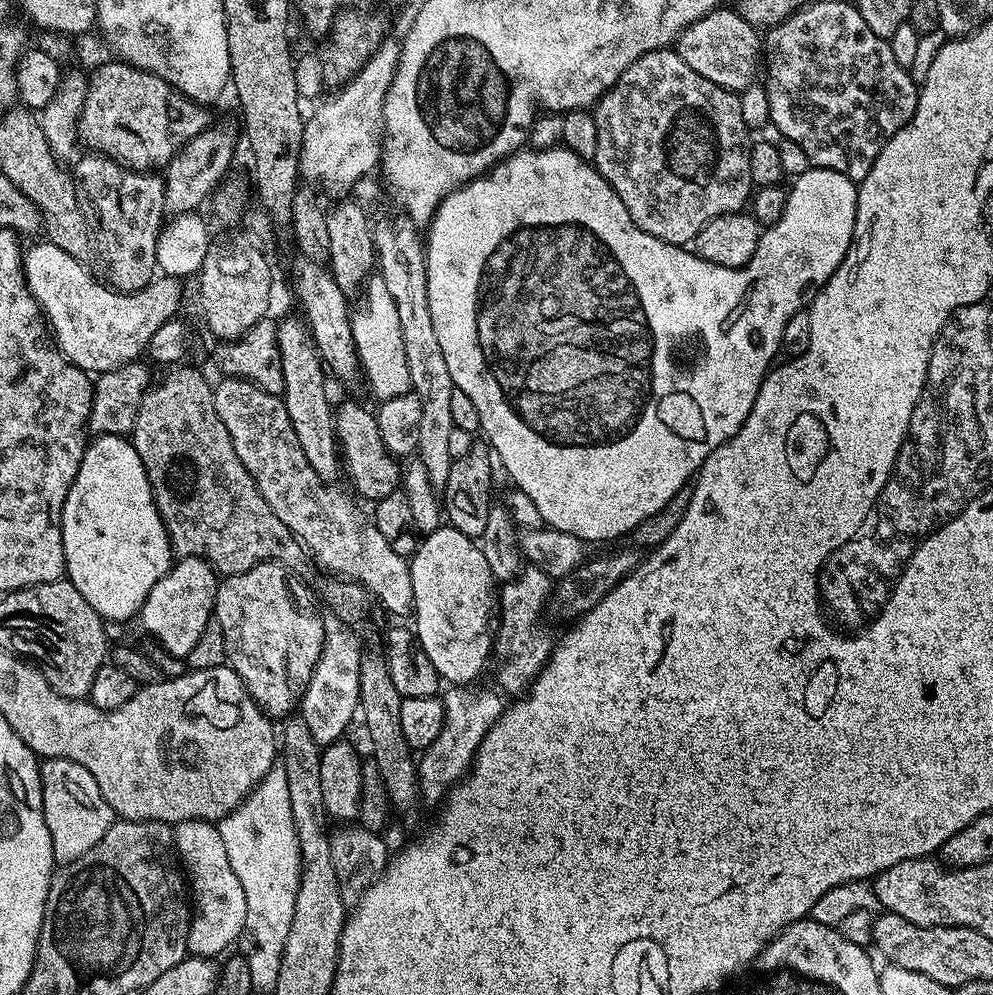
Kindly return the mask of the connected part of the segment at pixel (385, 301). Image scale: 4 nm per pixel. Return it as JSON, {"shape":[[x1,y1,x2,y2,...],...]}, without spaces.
{"shape":[[378,274,369,275,362,291,364,297,351,313,354,346,360,359,363,379,368,379,368,388,377,396,377,401,383,402,406,394,412,387,406,350,403,349,402,327,394,298]]}

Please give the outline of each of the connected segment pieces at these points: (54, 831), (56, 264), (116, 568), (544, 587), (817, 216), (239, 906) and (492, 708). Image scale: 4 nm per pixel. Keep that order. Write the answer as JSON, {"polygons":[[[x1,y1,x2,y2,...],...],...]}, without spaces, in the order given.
{"polygons":[[[66,758,45,759,40,766,40,781,52,858,57,865,63,866,82,858,86,850,94,850,94,846,102,842,106,830,110,830,114,822,114,813,106,798,102,798,102,790,98,790,94,774,90,774,86,766,78,766,78,762,70,762]],[[43,242,23,253,24,277,32,291,33,298,39,302,41,313,51,331,53,341,60,353,70,363,89,374,109,372,127,364,139,361,145,355,154,330,167,320,173,319,180,308,180,284,175,276,157,275,141,292,118,292,107,283,95,280,87,272,85,261,76,260,66,250,56,244]],[[96,436,84,449,78,474,66,494,60,525,66,578,105,621,128,620,131,616,133,619,146,602,154,582,162,579,174,563,168,527,156,509,156,499,142,466,142,458,138,458,138,450,134,450,131,439]],[[524,566,517,576,505,583,498,592,498,627,494,632,494,662,496,680,501,693,516,698,527,693,537,674,544,669,554,647,540,615,545,615,554,591,553,577,535,566]],[[563,146,555,148,532,148,531,150,521,150,513,152,506,160,495,164,491,170,475,180,469,180,467,184,461,184,456,191,451,192,449,196,441,200,436,208,426,231,426,259,428,261,428,301,430,302,430,322,434,322,434,334,438,334,438,342,442,346,442,355,446,357,446,367,450,369,450,378,455,388,462,390,462,394,467,394,474,402,474,407,478,410,480,419,480,432,483,439,490,445,491,451,495,453,504,463,504,468,508,471,508,476,513,481,515,487,522,489,526,494,530,494,534,506,538,506,538,514,542,514,545,525,550,528,557,528,560,532,565,532,571,536,577,536,581,542,588,540,616,540,627,537,638,522,650,518,650,514,658,514,678,490,682,490,700,471,700,467,706,462,706,458,712,453,718,445,723,444,725,440,733,440,734,434,746,422,750,410,754,406,754,398,758,398,758,390,762,386,765,376,768,375,773,367,776,355,781,355,782,349,782,330,786,330,786,322,794,318,794,314,805,311,806,306,811,305,812,299,824,289,824,283,832,277,834,270,843,260,846,260,846,250,850,250,850,242,854,234,854,222,856,221,856,190,857,181,846,178,846,174,838,174,838,170,826,170,825,168,809,167,806,174,795,177,791,181,792,188,787,189,786,208,782,210,782,218,778,222,767,225,760,233,760,241,750,258,741,268,727,268,718,266,714,262,706,262,701,256,687,247,678,244,668,244,664,240,654,238,654,234,646,234,630,218,630,210,622,206,622,198,602,178,602,174,589,161,582,159,578,154,574,154,570,149]],[[184,820,175,825,176,854,186,873,186,884,190,889,190,919,188,922,187,948,189,955,204,959,215,959,226,948,239,941,246,926,246,893,242,890,242,882,230,867,230,858,226,858,226,846,222,842,219,827,211,820]],[[463,685,447,687,442,694,444,722,442,730,417,761,417,789,426,805,439,805,451,787,467,775,482,738,492,728,504,709,503,697,497,691,472,690]]]}

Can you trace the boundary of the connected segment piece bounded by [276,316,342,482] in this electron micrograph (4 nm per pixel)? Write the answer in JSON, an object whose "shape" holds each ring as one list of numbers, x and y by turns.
{"shape":[[288,316,277,323,278,348,282,358,284,378,284,395,286,414,290,414,290,426,298,434,298,444,306,462,314,466,314,472,326,482,335,481,336,475,342,472,342,453,336,438,336,421,334,419,333,401,328,401,328,388,324,385,326,365,320,359,320,351,312,340,312,334,303,319]]}

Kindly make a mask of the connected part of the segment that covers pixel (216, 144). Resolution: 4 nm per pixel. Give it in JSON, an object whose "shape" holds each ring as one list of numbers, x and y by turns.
{"shape":[[218,124,209,125,208,129,203,131,202,134,196,135,190,140,188,144,185,144,178,153,173,156,171,162,168,163,164,169,164,209,167,215,180,215,186,212,197,211,200,205,205,205,205,202,215,193,221,182,227,177,226,173,230,164,234,158,236,152,236,146,238,144,238,138,240,142,240,136,237,130,232,126,226,124,218,126]]}

